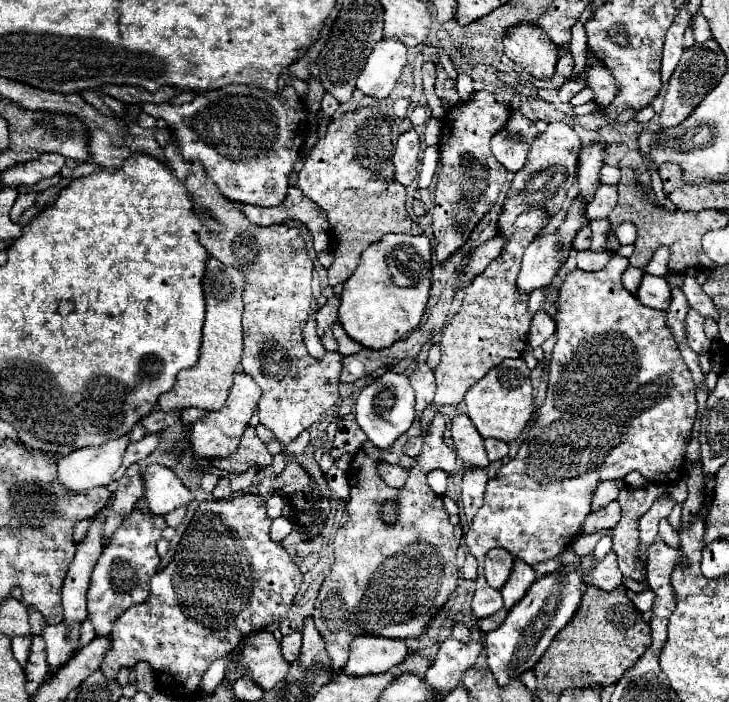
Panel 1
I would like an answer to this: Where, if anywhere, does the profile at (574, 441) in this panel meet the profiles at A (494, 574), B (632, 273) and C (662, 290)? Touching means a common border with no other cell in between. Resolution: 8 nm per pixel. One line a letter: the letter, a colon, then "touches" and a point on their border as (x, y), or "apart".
A: touches (484, 561)
B: touches (623, 282)
C: touches (648, 305)

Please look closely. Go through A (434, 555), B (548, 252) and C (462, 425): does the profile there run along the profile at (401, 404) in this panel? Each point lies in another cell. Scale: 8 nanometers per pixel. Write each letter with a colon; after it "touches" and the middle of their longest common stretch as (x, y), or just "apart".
A: touches (393, 442)
B: apart
C: apart

